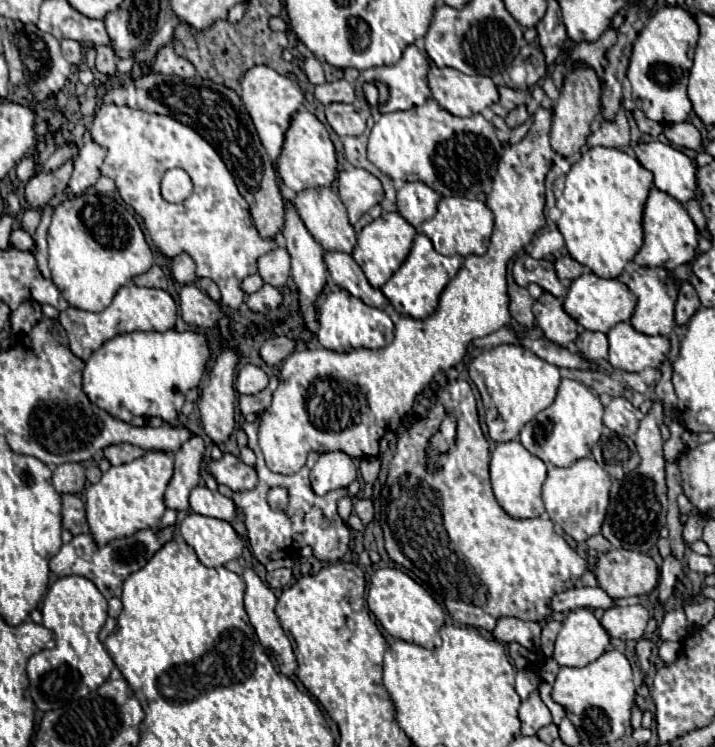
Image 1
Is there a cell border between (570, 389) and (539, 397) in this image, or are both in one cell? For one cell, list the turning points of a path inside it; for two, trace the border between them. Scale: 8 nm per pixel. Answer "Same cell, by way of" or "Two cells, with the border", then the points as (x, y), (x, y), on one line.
Two cells, with the border (518, 440), (525, 424), (531, 422), (539, 412), (553, 405), (564, 375)

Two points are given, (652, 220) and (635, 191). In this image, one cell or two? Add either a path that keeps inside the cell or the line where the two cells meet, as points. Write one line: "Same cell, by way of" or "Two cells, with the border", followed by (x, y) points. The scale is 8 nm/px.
Two cells, with the border (633, 261), (633, 258), (637, 255), (637, 252), (639, 252), (641, 246), (643, 245), (643, 210), (650, 189), (654, 187)

